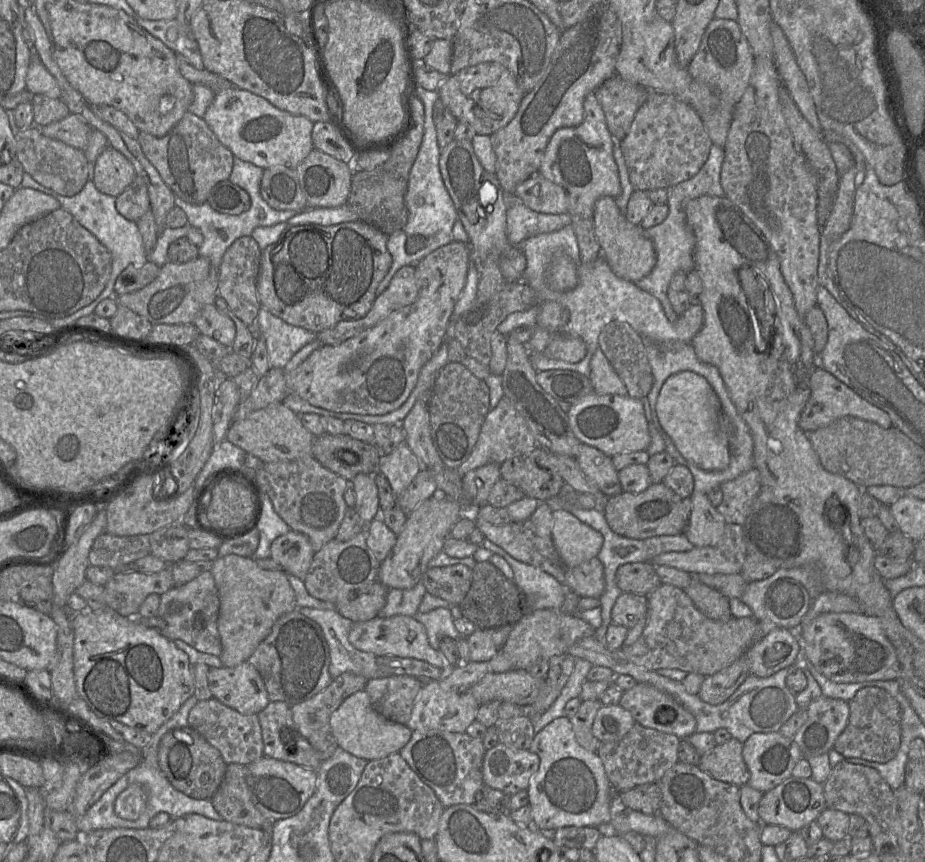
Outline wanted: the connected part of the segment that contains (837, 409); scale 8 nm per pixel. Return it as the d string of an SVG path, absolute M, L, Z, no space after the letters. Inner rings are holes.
M815 367L809 378L810 396L801 411L798 426L803 431L813 431L839 418L852 416L862 420L876 423L883 428L892 427L892 422L889 415L880 408L870 404L865 399L860 397L847 385L839 381L831 373L822 367Z

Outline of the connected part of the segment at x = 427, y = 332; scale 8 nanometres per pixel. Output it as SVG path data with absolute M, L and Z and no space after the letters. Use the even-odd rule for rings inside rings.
M453 241L428 254L415 265L418 296L412 304L395 310L371 329L338 345L322 346L289 372L270 368L259 378L248 398L238 405L235 420L242 420L272 403L282 402L291 393L298 394L313 406L334 412L383 415L400 408L415 388L421 368L443 342L450 316L465 286L471 252L470 243Z

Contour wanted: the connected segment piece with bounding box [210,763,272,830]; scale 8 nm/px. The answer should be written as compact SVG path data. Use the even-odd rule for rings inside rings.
M228 764L224 778L210 800L223 820L266 830L272 822L267 820L251 802L246 775L247 765Z

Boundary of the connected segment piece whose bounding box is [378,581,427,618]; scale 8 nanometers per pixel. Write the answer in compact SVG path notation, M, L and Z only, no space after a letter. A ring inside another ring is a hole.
M421 581L410 589L389 589L386 604L380 610L378 617L414 616L426 592Z

